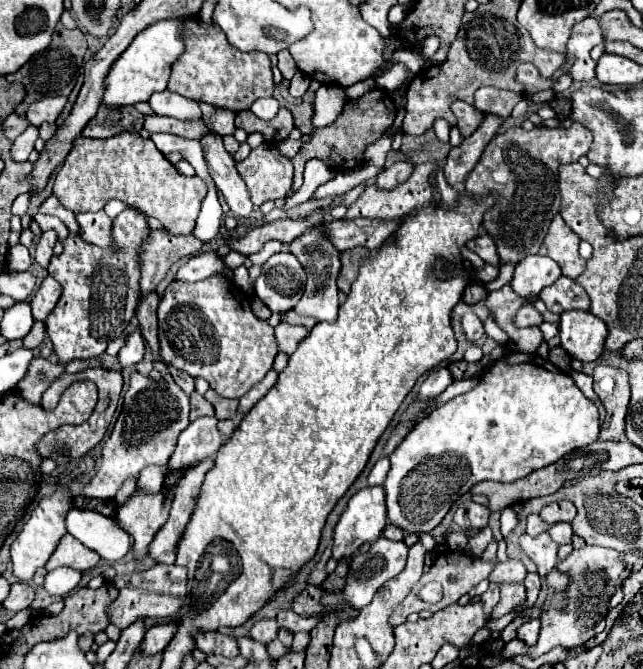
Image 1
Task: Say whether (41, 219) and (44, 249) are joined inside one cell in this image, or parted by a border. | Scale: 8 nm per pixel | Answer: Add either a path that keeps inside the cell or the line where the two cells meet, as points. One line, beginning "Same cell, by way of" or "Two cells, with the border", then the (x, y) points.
Two cells, with the border (42, 232), (46, 232), (46, 230), (55, 230), (55, 232), (58, 234), (59, 240)

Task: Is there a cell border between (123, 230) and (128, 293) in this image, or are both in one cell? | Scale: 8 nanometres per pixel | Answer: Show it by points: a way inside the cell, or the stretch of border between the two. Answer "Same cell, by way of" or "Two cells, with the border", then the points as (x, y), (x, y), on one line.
Same cell, by way of (131, 261)

